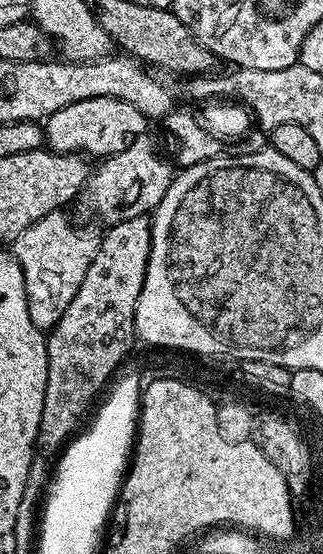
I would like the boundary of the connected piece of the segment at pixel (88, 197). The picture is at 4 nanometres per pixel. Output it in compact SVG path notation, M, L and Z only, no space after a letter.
M152 135L135 137L125 149L103 158L97 165L100 166L89 172L88 182L81 189L74 209L84 217L105 221L108 227L151 214L172 186L174 169L164 162L162 154L156 153L156 141Z

